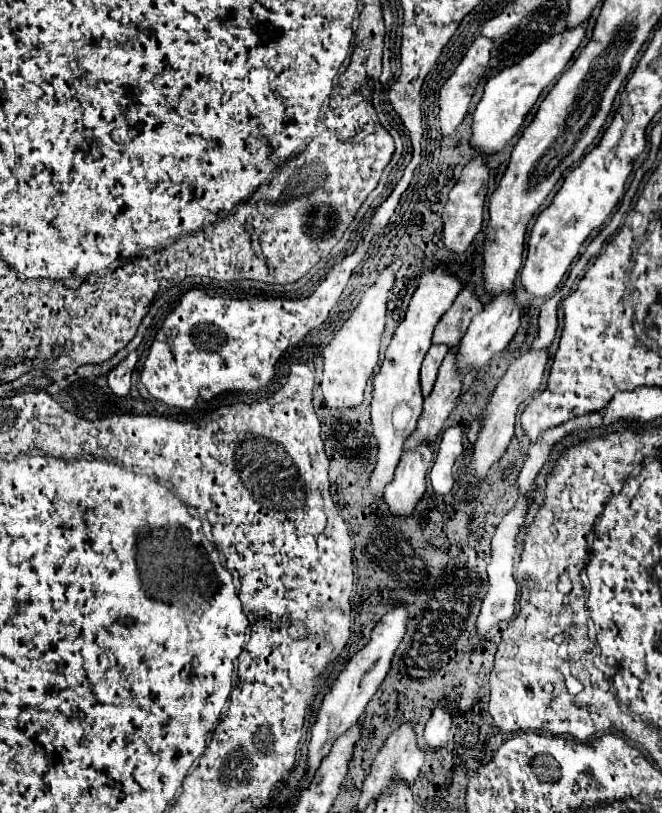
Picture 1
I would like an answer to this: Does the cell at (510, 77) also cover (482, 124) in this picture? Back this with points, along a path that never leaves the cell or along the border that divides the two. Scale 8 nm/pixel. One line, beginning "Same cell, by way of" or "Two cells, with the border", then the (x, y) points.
Same cell, by way of (489, 100)

